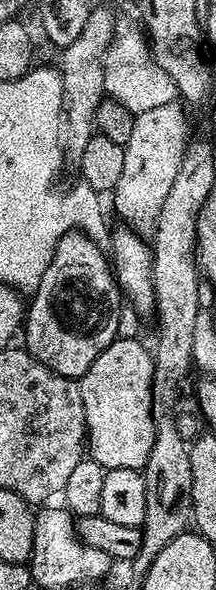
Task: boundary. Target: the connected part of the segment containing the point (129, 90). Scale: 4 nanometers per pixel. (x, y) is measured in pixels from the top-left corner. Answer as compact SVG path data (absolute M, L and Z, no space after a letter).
M123 24L116 25L115 39L107 50L107 71L103 89L125 108L129 108L129 112L133 115L167 105L176 101L177 98L175 87L169 84L167 74L154 60L144 31L139 28L126 30Z

